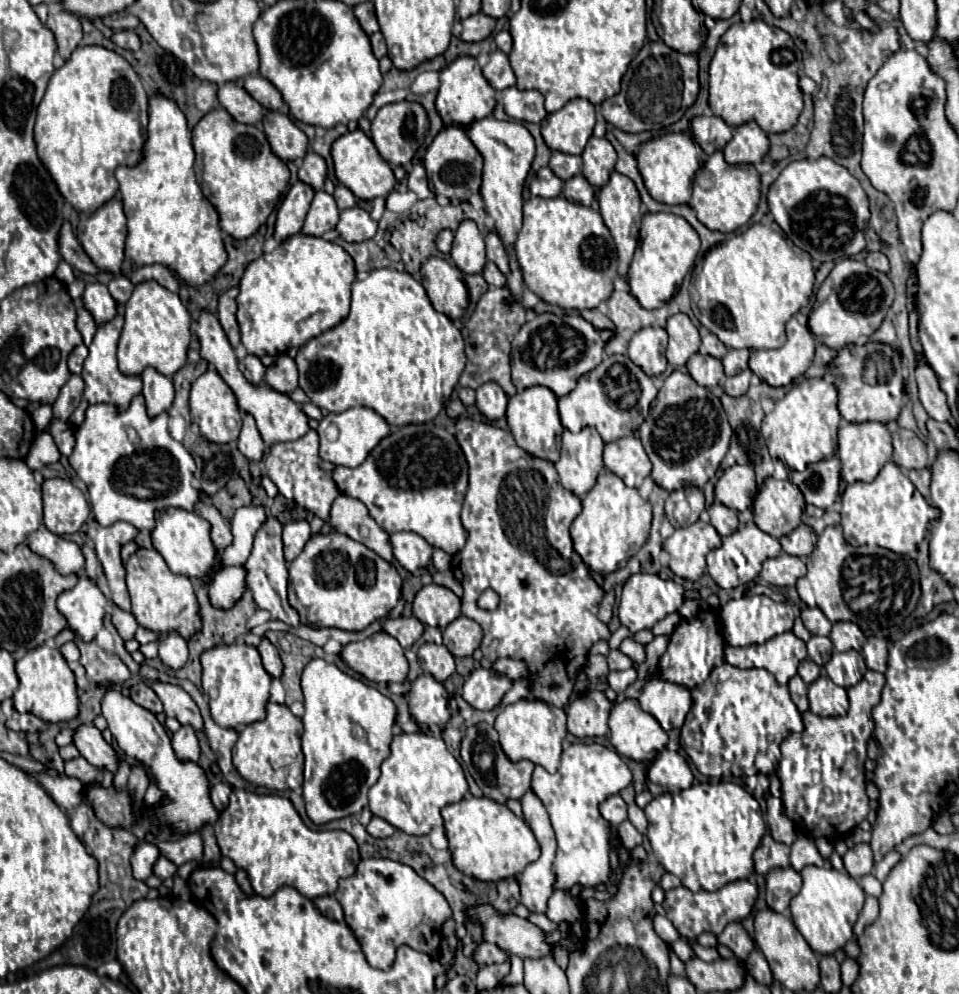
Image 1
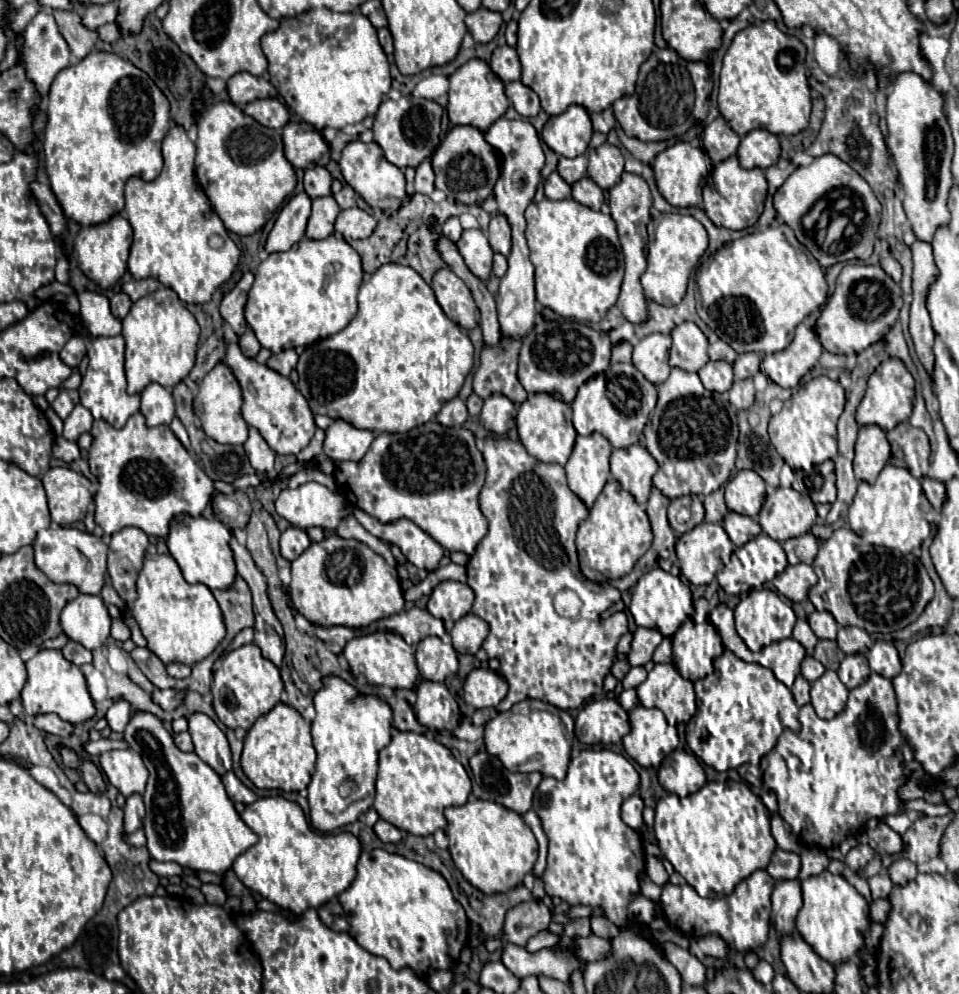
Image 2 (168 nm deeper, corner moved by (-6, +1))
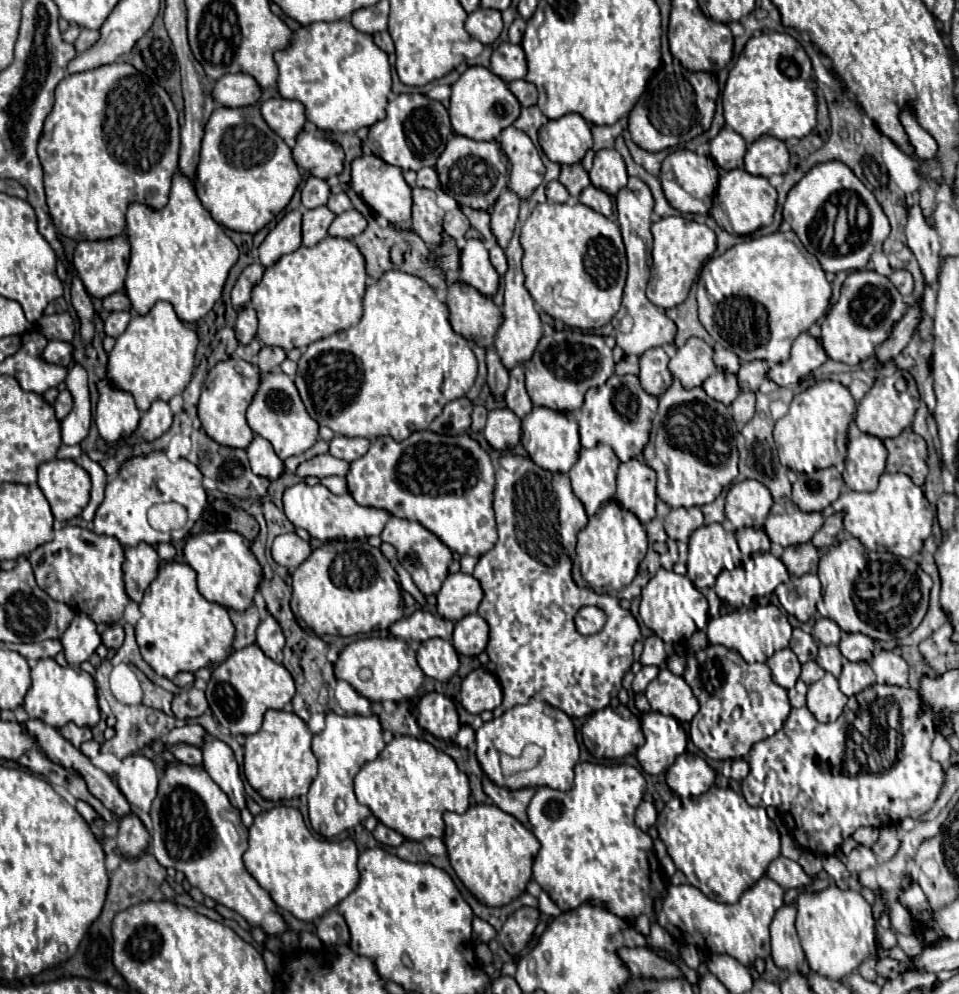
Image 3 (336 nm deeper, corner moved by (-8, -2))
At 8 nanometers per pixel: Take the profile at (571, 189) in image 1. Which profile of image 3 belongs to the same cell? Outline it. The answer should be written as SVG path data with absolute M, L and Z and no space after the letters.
M589 185L587 189L583 189L583 193L581 193L579 201L581 201L583 205L587 205L587 207L595 209L597 213L603 213L605 217L611 217L611 213L613 213L611 197L609 197L605 191L601 191L601 189L593 187L593 185Z

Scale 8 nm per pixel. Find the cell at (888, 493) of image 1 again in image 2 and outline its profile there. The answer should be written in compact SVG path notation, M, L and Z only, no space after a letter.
M887 464L877 476L875 484L861 482L855 494L853 504L849 506L849 528L859 534L859 538L867 544L887 546L899 550L903 554L921 546L921 542L931 535L931 526L927 514L931 514L933 506L925 498L921 490L921 482L911 476L907 470Z

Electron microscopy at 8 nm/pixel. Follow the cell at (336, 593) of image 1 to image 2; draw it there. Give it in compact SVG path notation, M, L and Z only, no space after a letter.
M329 534L321 542L311 542L311 546L291 562L289 594L293 606L309 622L319 626L365 628L379 618L401 612L405 606L397 570L367 544L345 540L337 534Z

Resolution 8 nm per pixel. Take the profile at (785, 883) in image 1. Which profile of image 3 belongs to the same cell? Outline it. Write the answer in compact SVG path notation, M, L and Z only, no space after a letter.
M783 905L777 911L777 917L771 925L771 947L773 947L773 961L779 969L791 969L805 973L805 955L799 945L799 937L795 931L795 905Z

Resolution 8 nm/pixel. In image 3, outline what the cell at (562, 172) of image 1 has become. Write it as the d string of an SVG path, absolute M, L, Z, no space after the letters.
M575 163L575 165L563 165L561 167L561 177L559 181L565 185L565 189L571 193L573 201L581 195L581 191L585 187L589 187L589 175L587 171L581 167L581 163Z

